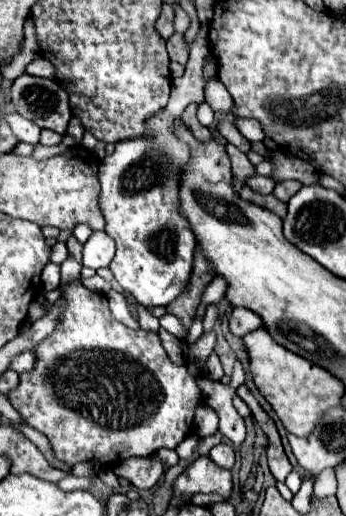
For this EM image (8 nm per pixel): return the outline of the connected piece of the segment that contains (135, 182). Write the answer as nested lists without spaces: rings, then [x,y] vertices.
[[[201,25],[197,37],[189,45],[189,61],[185,65],[185,75],[181,79],[171,81],[171,99],[161,111],[161,115],[151,117],[147,127],[153,131],[151,137],[145,139],[133,139],[133,141],[123,141],[115,145],[115,153],[105,157],[101,167],[99,167],[99,181],[101,181],[101,193],[99,193],[99,207],[101,213],[107,221],[105,233],[115,239],[117,243],[117,253],[111,261],[111,273],[115,281],[131,293],[141,305],[145,307],[157,307],[157,305],[167,305],[171,303],[179,293],[185,291],[187,279],[191,275],[191,265],[193,265],[193,253],[195,253],[195,237],[191,235],[187,219],[179,213],[179,173],[181,167],[189,159],[189,147],[185,143],[179,143],[173,135],[171,121],[183,113],[183,109],[189,103],[203,103],[203,63],[205,57],[211,53],[209,41],[207,41],[207,27]]]

